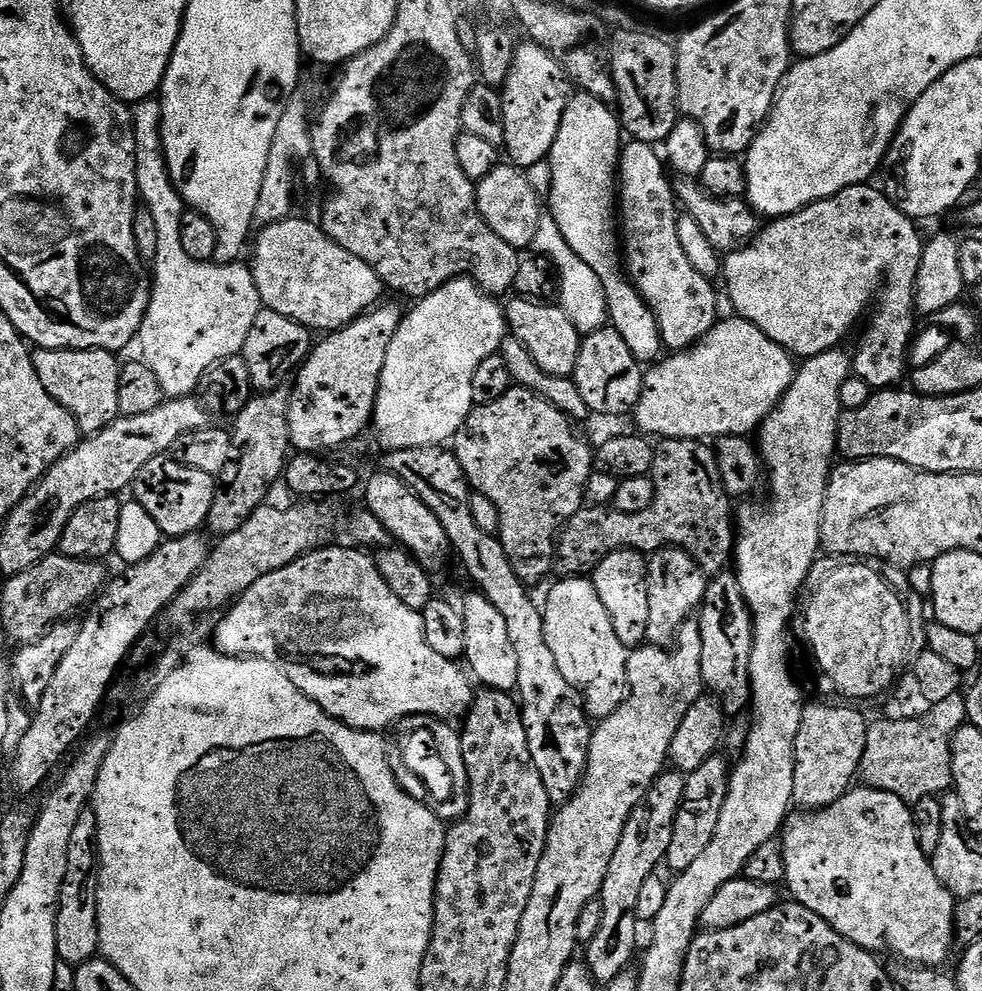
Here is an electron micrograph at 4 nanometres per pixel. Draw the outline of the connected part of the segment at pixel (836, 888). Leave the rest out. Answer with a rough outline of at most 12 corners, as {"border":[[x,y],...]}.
{"border":[[912,809],[789,815],[786,888],[842,938],[944,966],[956,900]]}

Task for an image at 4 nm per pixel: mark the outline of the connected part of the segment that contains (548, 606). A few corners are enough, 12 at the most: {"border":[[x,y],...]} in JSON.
{"border":[[591,579],[542,600],[546,646],[584,711],[628,696],[629,649]]}

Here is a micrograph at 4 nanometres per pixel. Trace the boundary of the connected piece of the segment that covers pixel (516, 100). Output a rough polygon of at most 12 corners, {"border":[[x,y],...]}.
{"border":[[517,43],[500,92],[502,148],[545,163],[574,85],[542,46]]}

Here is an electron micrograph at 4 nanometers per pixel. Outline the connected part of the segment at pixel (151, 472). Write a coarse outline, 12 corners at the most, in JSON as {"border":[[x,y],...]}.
{"border":[[155,456],[130,485],[165,537],[207,525],[217,481]]}

